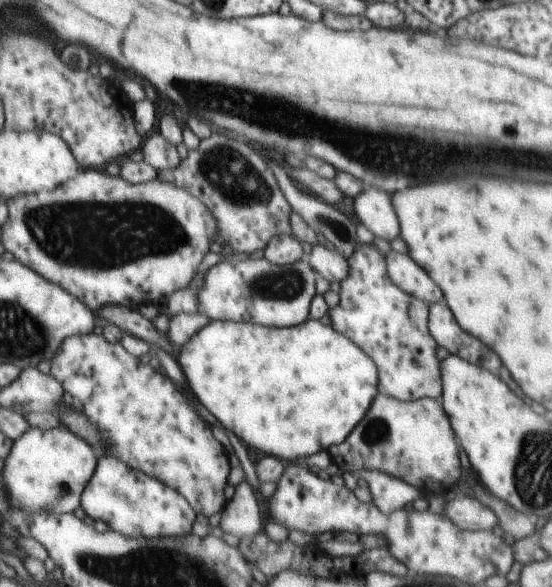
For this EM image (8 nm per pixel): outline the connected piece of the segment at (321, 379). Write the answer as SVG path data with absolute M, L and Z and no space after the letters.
M211 320L207 322L205 328L197 329L197 332L183 344L179 350L181 356L177 356L177 360L181 358L181 368L183 374L187 378L187 384L191 388L191 392L197 396L197 400L201 400L201 406L205 406L223 428L227 428L229 432L233 432L239 440L243 440L247 446L265 452L265 454L279 454L279 460L285 460L285 463L296 463L303 457L311 456L315 452L326 451L331 445L343 442L352 429L364 418L365 412L369 411L369 404L376 399L377 388L377 367L373 364L373 360L361 350L357 348L349 338L345 338L343 334L335 332L331 326L323 326L316 320L305 320L305 324L299 326L291 326L291 328L267 328L267 326L255 326L255 324L247 324L247 322L225 322L225 320Z

